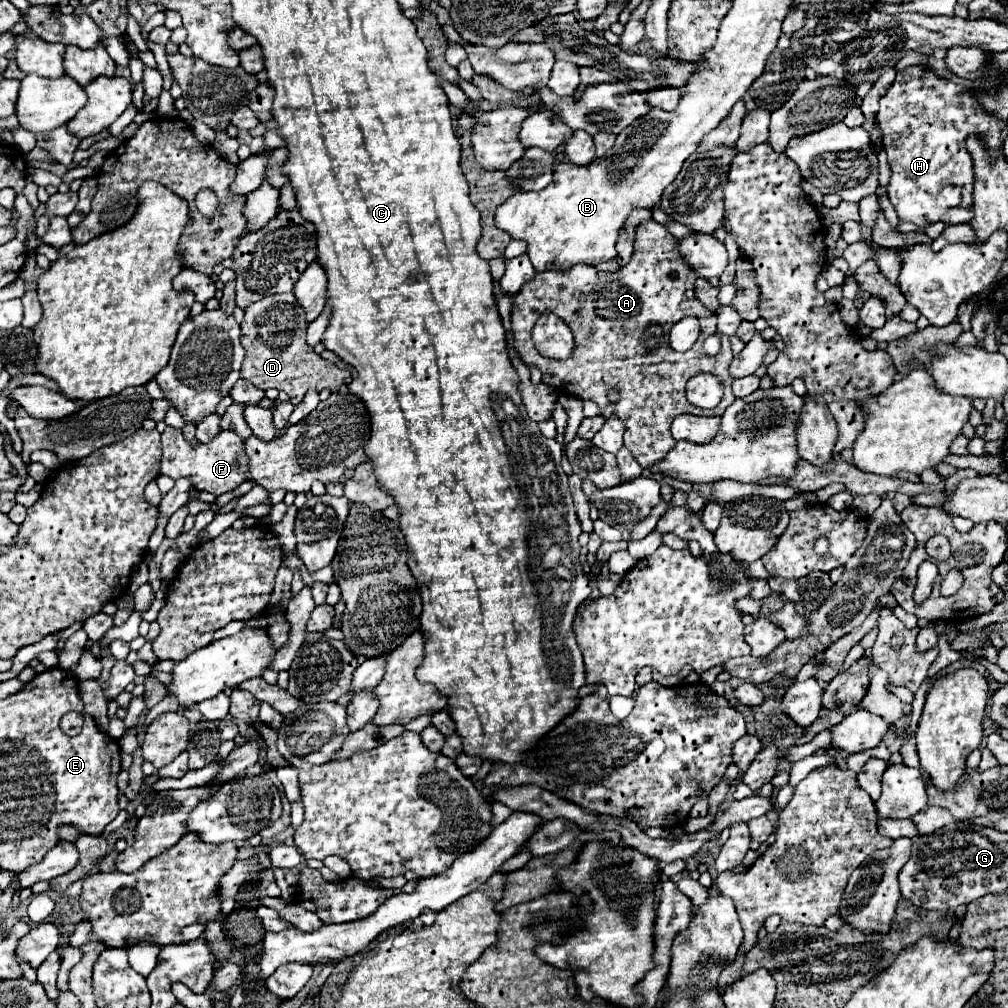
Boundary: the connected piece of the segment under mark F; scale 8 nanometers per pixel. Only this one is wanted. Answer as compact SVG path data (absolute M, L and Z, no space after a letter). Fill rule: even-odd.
M166 426L166 430L162 432L162 474L170 476L172 480L178 480L180 476L184 478L192 478L194 488L198 488L200 492L212 492L216 496L234 490L236 486L240 486L244 482L244 474L246 474L246 454L244 454L244 442L238 434L232 434L228 430L222 430L210 444L188 444L182 436L180 430Z

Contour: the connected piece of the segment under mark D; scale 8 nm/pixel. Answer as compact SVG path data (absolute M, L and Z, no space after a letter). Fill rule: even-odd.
M274 294L250 304L244 310L244 320L240 326L242 326L242 346L246 350L240 378L252 382L260 390L276 388L288 392L290 402L294 406L302 402L304 394L310 388L318 392L330 388L332 392L336 392L344 384L344 378L350 376L348 370L342 370L336 364L322 360L306 344L308 324L304 322L304 310L300 310L300 306L296 304L294 294Z

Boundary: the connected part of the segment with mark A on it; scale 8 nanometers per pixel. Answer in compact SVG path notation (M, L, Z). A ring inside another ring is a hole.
M646 220L636 228L630 262L618 272L610 274L600 272L594 266L574 266L568 274L536 274L520 288L512 304L510 330L520 360L528 368L536 366L542 372L542 382L554 386L558 392L596 402L604 418L618 414L626 424L624 446L634 454L642 468L658 464L676 446L676 440L670 436L670 424L676 416L722 416L734 402L732 378L728 374L734 356L730 340L720 334L720 352L716 356L704 354L702 342L710 334L716 334L716 316L698 302L694 282L696 274L676 250L676 238L668 234L662 224ZM544 312L560 316L574 334L576 346L568 360L546 360L536 350L532 328ZM688 314L700 320L702 330L696 344L682 354L668 346L668 334L670 328ZM696 374L714 374L722 382L724 396L716 408L700 410L686 400L684 386ZM612 388L620 390L620 402L616 404L608 402L608 392Z

